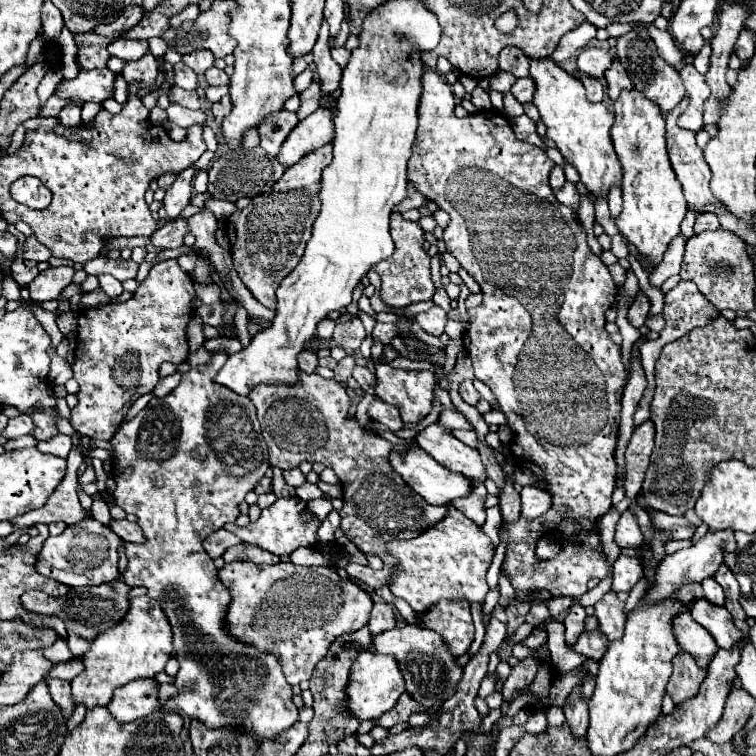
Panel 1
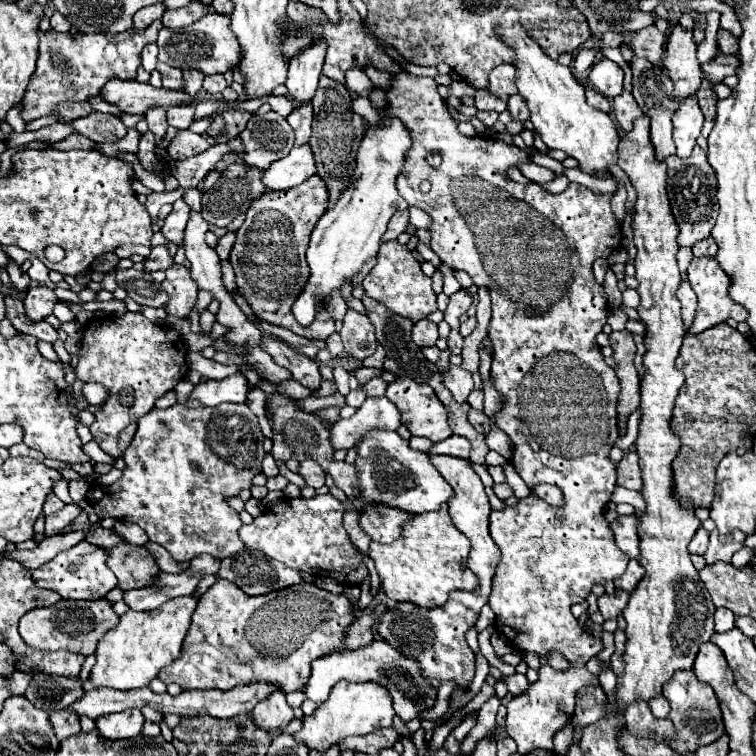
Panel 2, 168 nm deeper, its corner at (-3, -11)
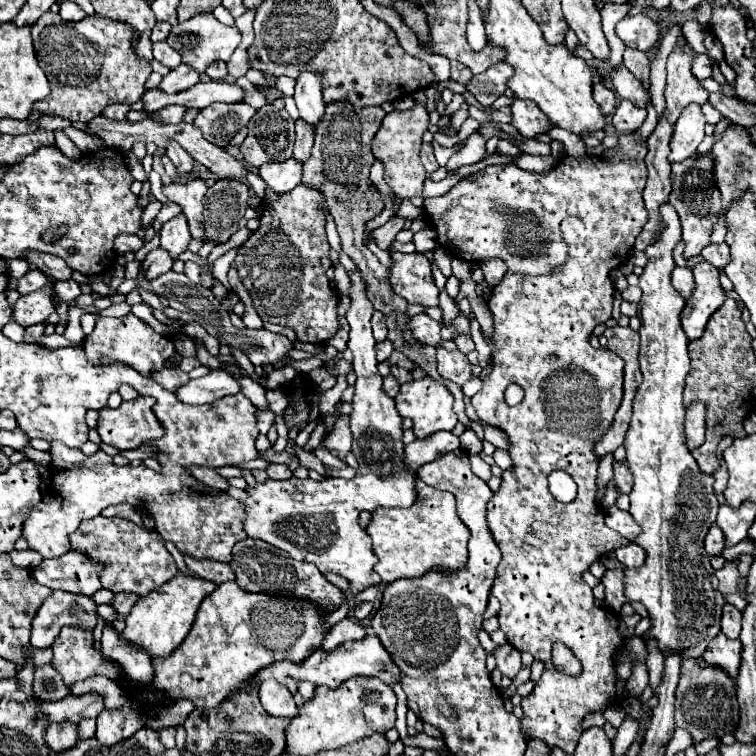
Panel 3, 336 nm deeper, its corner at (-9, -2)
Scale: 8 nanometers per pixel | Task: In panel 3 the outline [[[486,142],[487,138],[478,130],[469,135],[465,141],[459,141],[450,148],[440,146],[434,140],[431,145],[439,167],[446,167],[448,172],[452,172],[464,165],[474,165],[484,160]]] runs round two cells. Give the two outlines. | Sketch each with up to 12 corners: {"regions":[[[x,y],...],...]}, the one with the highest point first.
{"regions":[[[474,131],[456,151],[446,170],[474,165],[486,156],[487,138]],[[436,141],[431,143],[434,158],[439,167],[445,167],[448,159],[462,149],[464,141],[453,147],[440,146]]]}

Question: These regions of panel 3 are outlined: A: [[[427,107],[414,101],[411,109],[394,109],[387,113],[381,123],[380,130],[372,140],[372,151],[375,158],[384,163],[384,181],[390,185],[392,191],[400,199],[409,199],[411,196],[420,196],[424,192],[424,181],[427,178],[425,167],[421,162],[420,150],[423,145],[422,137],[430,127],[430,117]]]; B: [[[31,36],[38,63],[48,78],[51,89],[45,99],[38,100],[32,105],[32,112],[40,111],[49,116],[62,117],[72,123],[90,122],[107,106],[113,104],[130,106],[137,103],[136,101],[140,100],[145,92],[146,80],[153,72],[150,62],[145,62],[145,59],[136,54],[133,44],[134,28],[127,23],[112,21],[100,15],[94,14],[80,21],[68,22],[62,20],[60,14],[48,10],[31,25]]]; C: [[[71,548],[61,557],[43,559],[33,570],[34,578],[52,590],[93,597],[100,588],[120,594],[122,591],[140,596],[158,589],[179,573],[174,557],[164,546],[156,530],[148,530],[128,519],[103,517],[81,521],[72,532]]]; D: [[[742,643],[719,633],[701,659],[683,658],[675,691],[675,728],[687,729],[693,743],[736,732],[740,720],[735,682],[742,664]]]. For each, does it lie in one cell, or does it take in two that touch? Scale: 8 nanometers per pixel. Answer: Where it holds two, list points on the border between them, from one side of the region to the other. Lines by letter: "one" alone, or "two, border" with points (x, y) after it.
A: one
B: one
C: two, border (70, 548), (77, 549), (104, 564), (104, 568), (99, 574), (101, 587)
D: two, border (700, 659), (710, 665), (719, 666), (734, 682)

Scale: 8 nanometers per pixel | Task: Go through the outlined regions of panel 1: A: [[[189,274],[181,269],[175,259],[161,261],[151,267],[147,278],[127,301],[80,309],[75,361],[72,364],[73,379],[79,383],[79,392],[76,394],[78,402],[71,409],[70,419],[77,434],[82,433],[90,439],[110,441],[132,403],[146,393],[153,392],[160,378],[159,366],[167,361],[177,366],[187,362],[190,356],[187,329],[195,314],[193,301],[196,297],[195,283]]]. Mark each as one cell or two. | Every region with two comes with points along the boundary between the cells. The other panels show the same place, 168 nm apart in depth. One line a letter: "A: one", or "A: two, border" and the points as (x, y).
A: one

